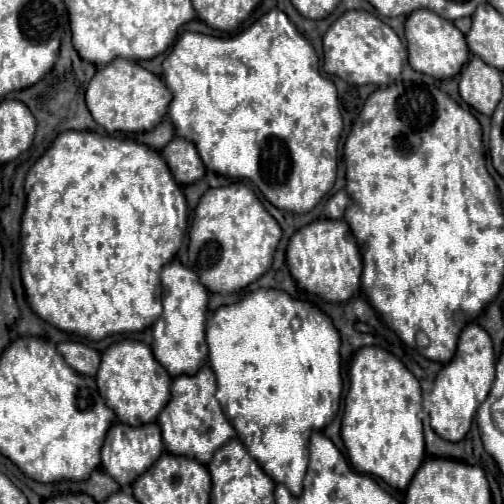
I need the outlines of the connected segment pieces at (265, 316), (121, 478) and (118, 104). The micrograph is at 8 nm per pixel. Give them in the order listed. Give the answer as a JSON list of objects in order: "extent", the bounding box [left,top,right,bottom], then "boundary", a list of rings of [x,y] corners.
[{"extent":[207,288,341,496],"boundary":[[[259,288],[241,302],[221,306],[213,314],[207,322],[207,346],[225,418],[229,418],[239,440],[265,474],[273,482],[285,484],[293,496],[299,496],[309,464],[309,436],[313,430],[323,430],[335,418],[341,402],[341,336],[331,318],[313,304],[291,298],[287,292]]]},{"extent":[101,422,163,486],"boundary":[[[117,422],[109,428],[109,434],[101,448],[103,470],[109,476],[113,476],[121,486],[131,486],[161,454],[163,454],[163,440],[161,440],[161,430],[155,422],[139,428]]]},{"extent":[87,58,173,134],"boundary":[[[115,58],[111,64],[101,66],[87,88],[87,108],[95,122],[109,134],[153,130],[167,114],[171,100],[173,96],[159,76],[125,58]]]}]

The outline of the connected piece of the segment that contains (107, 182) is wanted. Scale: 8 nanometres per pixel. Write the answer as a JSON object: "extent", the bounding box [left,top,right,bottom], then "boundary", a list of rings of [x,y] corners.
{"extent":[20,132,187,340],"boundary":[[[61,132],[53,146],[31,166],[26,179],[25,190],[27,190],[26,206],[21,221],[21,265],[20,273],[27,294],[27,302],[31,306],[31,310],[43,318],[45,322],[53,324],[55,328],[63,330],[63,332],[71,332],[71,334],[79,334],[85,336],[87,340],[103,340],[105,336],[111,334],[123,334],[123,332],[141,332],[149,326],[153,326],[153,322],[157,322],[157,318],[161,318],[161,308],[157,308],[157,290],[159,290],[159,274],[163,270],[165,264],[169,264],[173,260],[173,256],[177,254],[181,242],[183,242],[183,234],[187,230],[187,202],[185,196],[179,188],[179,184],[173,180],[169,166],[165,164],[165,160],[161,158],[159,152],[151,150],[145,144],[137,144],[137,142],[129,142],[129,140],[119,140],[119,138],[111,138],[111,136],[101,136],[97,132]]]}

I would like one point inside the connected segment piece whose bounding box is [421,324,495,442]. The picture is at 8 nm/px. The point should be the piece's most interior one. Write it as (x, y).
(464, 383)

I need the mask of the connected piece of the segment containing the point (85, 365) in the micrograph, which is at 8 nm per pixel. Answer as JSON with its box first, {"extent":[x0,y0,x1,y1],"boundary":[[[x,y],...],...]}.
{"extent":[57,342,101,376],"boundary":[[[61,342],[57,346],[57,350],[65,358],[65,362],[69,362],[69,366],[73,366],[73,370],[77,370],[79,374],[83,374],[83,376],[97,374],[97,366],[101,362],[101,356],[97,350],[81,344],[81,342]]]}

